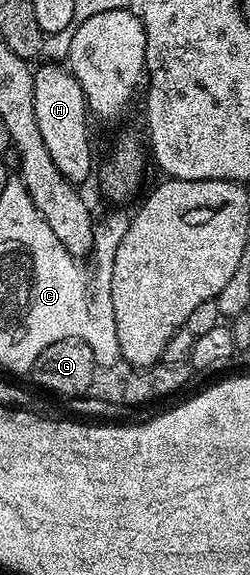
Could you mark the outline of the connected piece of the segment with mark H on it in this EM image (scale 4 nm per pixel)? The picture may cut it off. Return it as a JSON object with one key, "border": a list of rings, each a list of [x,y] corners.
{"border":[[[62,63],[43,64],[34,69],[35,81],[33,82],[33,111],[37,114],[37,126],[41,130],[41,139],[53,157],[53,163],[57,170],[73,185],[83,186],[83,183],[91,176],[91,167],[95,164],[95,156],[91,153],[91,128],[87,125],[89,111],[86,96],[82,92],[82,86],[77,78]]]}

